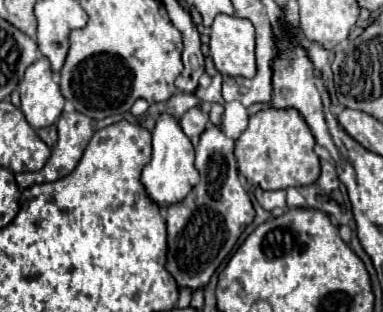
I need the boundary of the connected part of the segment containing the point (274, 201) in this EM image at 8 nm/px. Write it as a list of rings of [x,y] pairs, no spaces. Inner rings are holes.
[[[256,188],[254,196],[256,196],[258,204],[268,212],[274,210],[274,208],[286,208],[286,192],[284,190],[262,190],[262,188]]]

